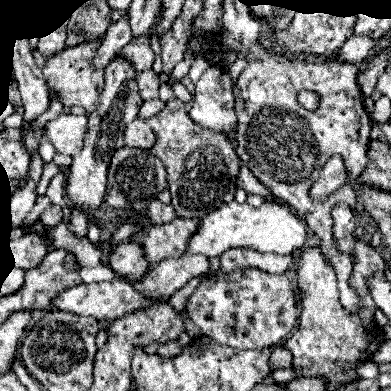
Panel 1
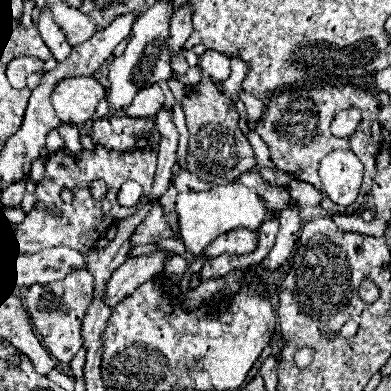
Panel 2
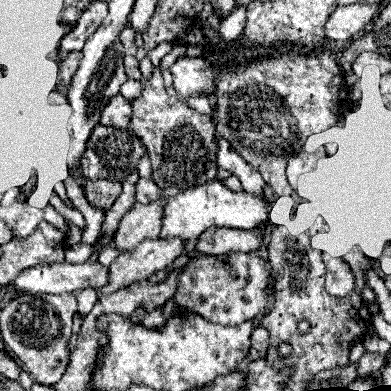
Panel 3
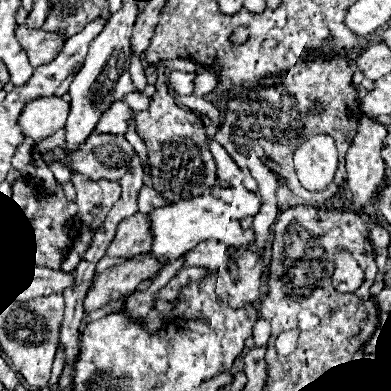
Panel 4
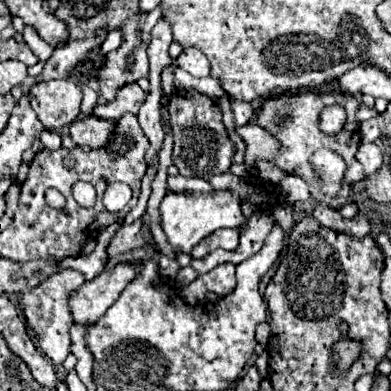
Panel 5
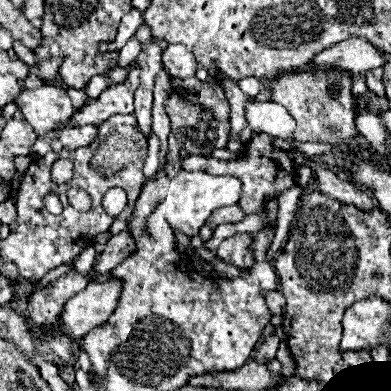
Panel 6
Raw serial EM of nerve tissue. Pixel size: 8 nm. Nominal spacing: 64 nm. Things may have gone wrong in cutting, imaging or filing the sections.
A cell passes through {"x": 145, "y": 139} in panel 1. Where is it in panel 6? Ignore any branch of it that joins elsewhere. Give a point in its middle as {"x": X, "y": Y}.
{"x": 116, "y": 99}

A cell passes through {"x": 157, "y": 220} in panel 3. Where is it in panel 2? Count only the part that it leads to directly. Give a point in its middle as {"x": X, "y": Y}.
{"x": 153, "y": 230}

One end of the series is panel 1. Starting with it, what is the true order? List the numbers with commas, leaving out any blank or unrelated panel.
1, 3, 4, 2, 5, 6

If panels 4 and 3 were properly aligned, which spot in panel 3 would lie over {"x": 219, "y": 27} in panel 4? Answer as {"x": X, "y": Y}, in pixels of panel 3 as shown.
{"x": 214, "y": 15}

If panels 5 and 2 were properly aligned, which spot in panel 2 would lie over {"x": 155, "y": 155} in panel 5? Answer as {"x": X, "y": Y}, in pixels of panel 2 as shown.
{"x": 170, "y": 154}

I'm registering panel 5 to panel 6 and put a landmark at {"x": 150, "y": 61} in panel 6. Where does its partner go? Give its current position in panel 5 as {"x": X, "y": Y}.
{"x": 162, "y": 59}

